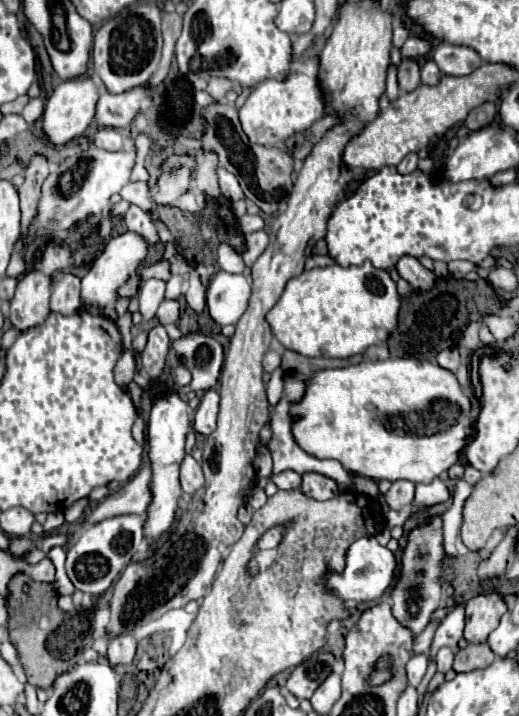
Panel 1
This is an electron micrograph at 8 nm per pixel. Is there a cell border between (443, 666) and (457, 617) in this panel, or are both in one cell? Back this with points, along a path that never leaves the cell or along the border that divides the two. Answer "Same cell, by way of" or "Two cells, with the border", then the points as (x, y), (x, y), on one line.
Two cells, with the border (434, 662), (436, 653), (441, 648), (449, 647), (450, 649), (455, 650)

